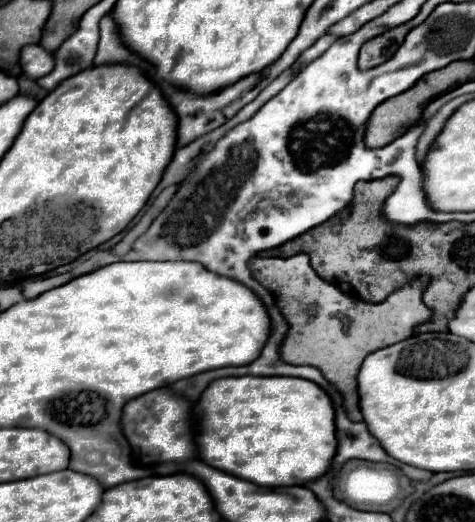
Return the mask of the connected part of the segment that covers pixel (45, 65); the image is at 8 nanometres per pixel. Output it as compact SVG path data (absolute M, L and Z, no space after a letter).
M25 46L21 50L19 64L21 64L23 74L31 80L37 80L37 78L49 74L55 66L53 56L49 52L45 52L41 46Z

